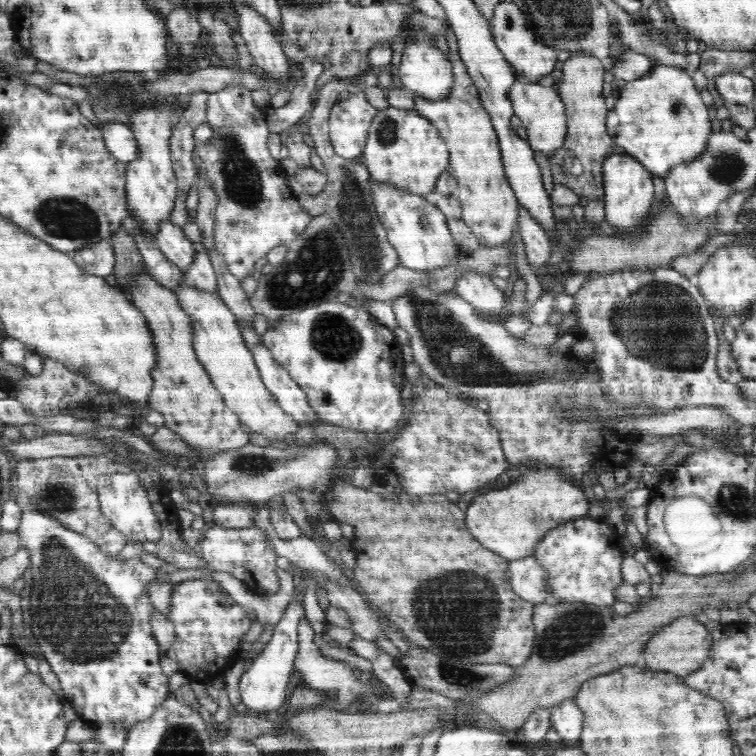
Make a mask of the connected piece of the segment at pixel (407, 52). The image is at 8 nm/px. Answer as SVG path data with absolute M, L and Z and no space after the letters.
M428 35L415 36L415 39L407 42L400 62L400 79L405 89L413 94L426 98L427 100L444 100L448 98L452 84L454 84L454 74L452 73L452 63L444 55Z

